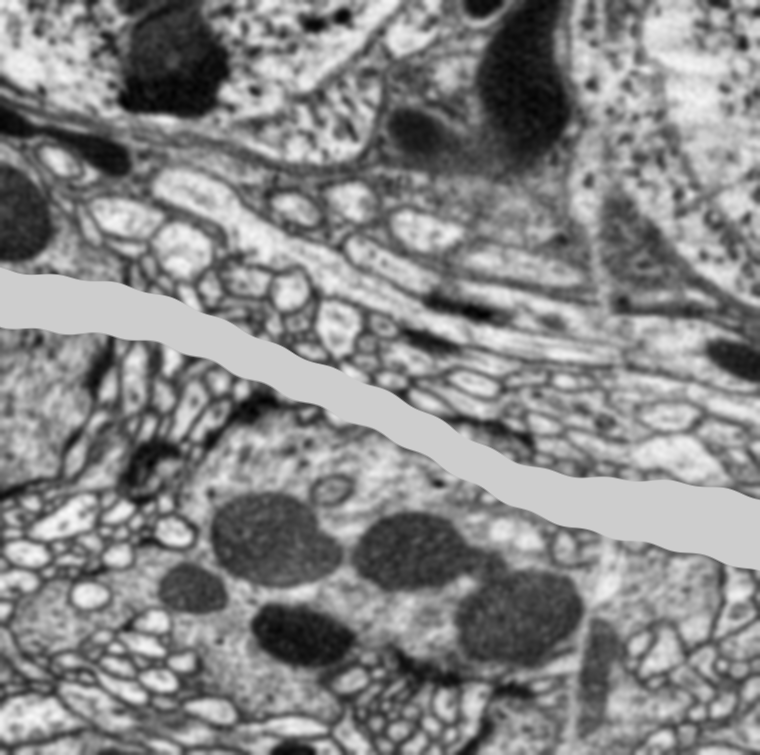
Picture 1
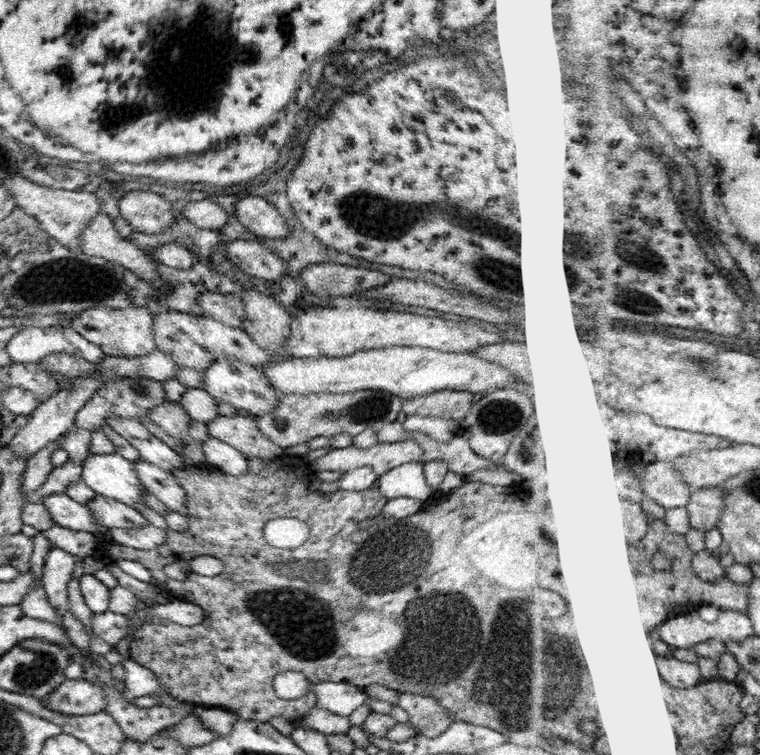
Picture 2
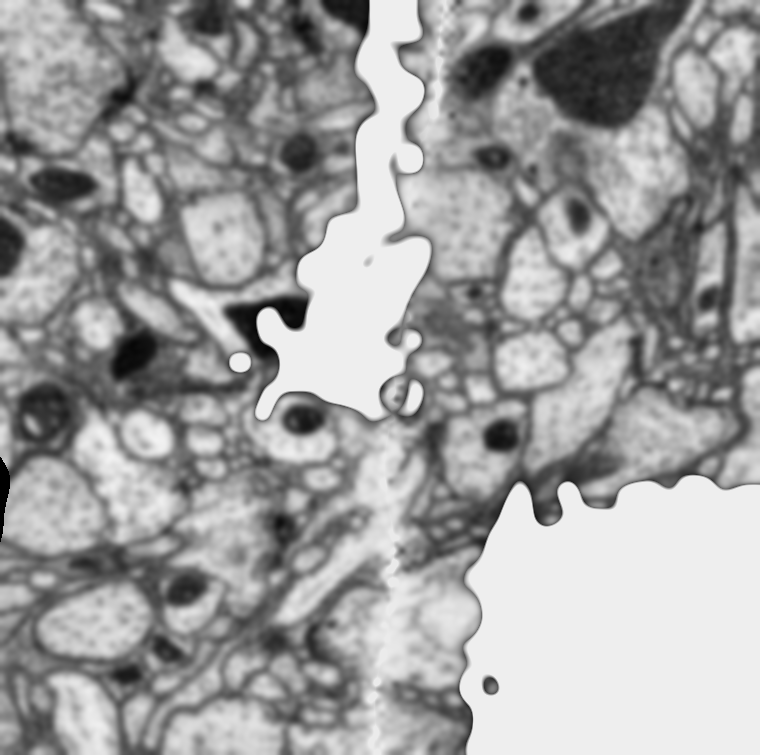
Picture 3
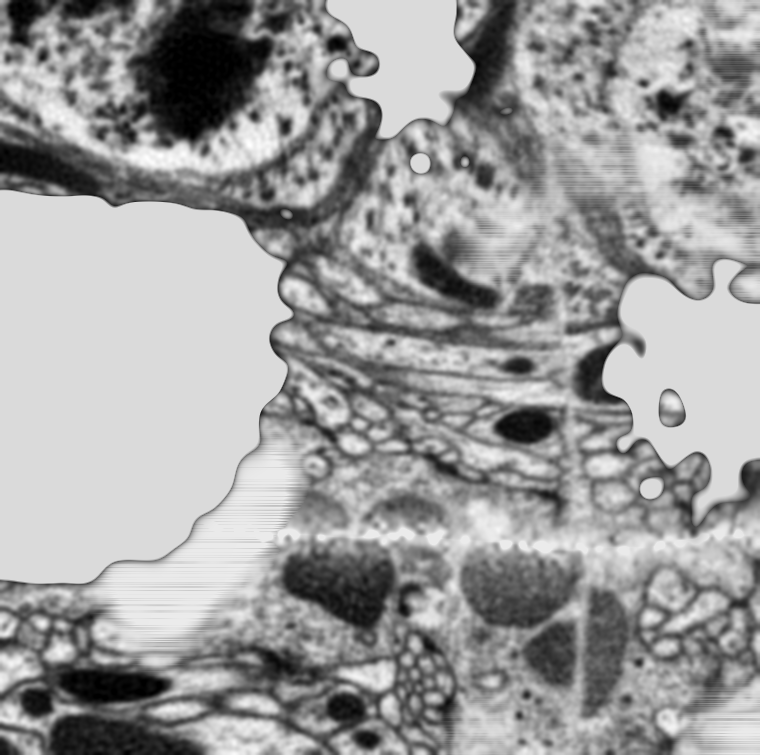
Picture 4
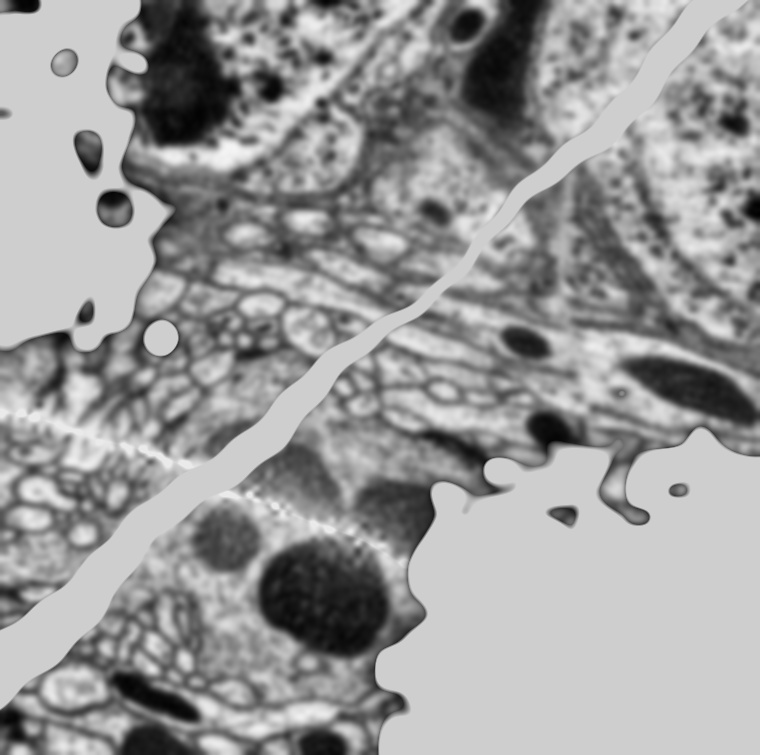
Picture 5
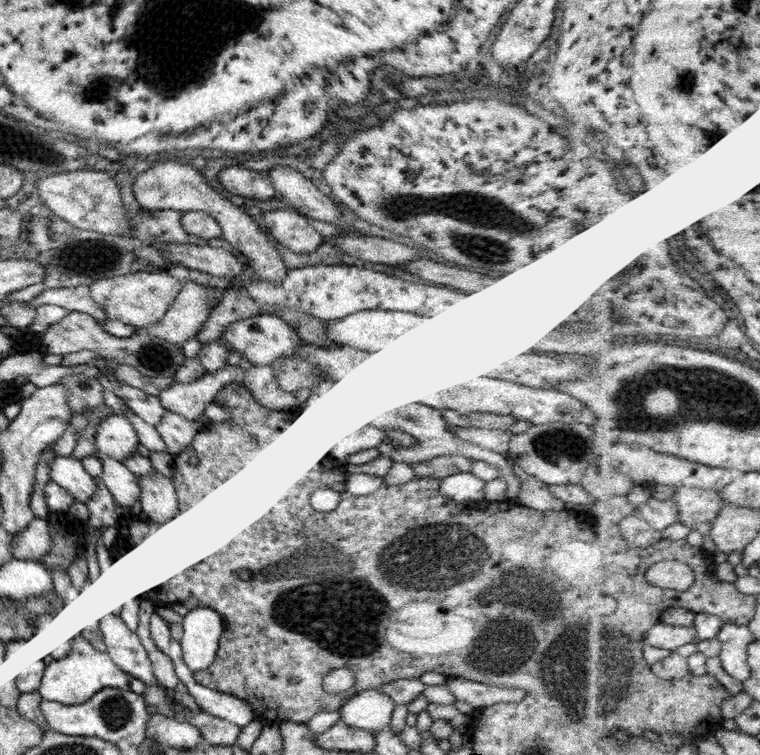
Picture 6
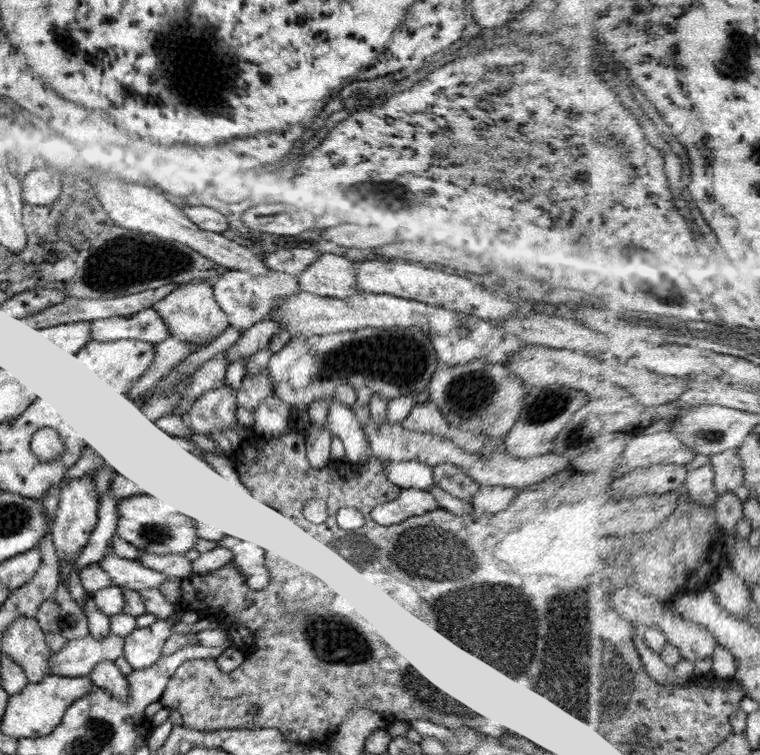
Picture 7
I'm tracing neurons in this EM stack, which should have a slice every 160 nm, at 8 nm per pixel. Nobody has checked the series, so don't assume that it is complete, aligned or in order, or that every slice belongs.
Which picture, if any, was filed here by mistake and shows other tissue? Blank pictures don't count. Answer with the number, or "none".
3

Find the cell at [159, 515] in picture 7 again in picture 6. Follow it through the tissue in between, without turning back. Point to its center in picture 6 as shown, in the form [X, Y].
[117, 436]

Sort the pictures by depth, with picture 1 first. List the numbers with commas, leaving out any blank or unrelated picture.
1, 5, 4, 6, 2, 7

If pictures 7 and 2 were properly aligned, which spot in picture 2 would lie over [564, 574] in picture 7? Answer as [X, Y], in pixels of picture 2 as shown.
[508, 585]

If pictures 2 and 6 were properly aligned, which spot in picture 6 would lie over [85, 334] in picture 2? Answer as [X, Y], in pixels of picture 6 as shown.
[103, 316]

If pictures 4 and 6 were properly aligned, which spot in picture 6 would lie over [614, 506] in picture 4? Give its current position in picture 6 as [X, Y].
[641, 536]

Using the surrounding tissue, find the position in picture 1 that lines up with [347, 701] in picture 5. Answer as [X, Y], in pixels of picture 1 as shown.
[322, 722]

